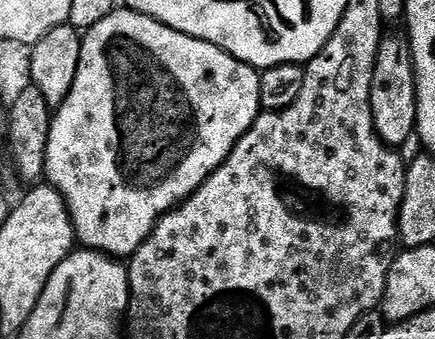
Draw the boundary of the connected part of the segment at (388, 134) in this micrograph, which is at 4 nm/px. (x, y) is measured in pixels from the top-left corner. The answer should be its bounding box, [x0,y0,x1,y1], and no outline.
[372,35,417,146]

